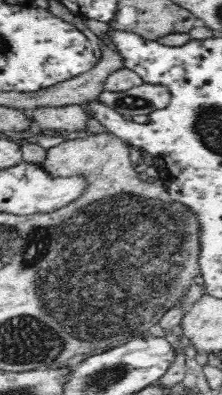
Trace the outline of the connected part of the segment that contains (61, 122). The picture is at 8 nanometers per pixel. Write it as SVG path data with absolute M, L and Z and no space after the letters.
M66 105L61 107L35 108L30 115L35 128L45 133L59 135L66 130L71 136L93 134L88 131L87 123L90 116L82 105Z

